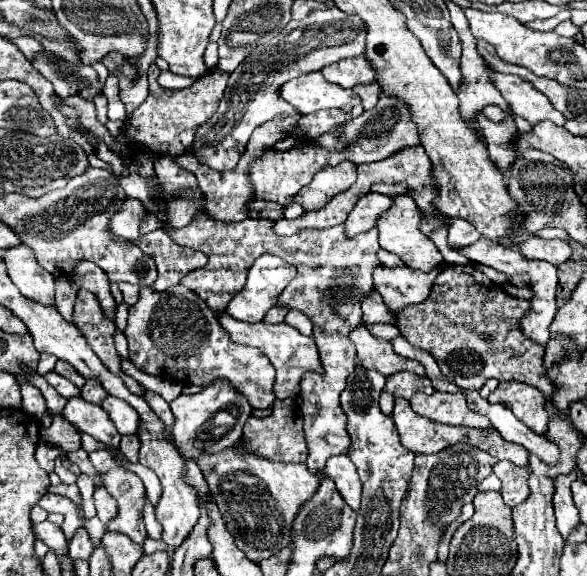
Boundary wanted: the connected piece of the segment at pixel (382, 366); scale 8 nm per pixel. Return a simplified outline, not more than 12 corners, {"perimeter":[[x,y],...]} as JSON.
{"perimeter":[[362,324],[350,332],[358,362],[384,376],[424,376],[422,364],[398,356]]}

